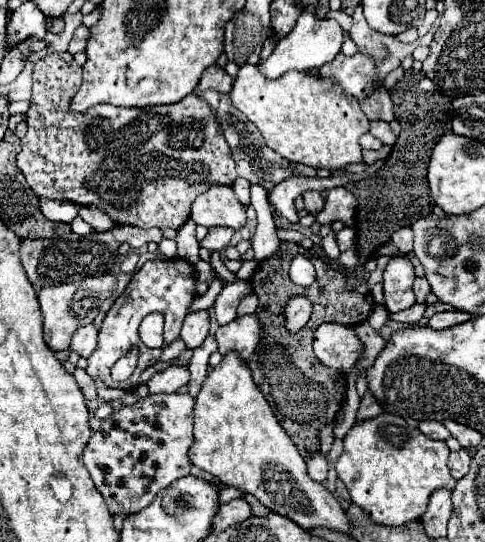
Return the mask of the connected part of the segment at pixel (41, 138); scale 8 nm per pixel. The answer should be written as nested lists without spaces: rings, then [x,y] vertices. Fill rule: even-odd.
[[[52,52],[48,56],[44,56],[42,60],[38,60],[34,64],[34,88],[32,88],[32,100],[30,100],[30,108],[28,108],[28,132],[22,138],[22,150],[16,158],[16,164],[20,168],[20,172],[24,174],[28,186],[32,188],[32,192],[38,198],[48,198],[48,200],[70,200],[74,204],[80,206],[96,206],[100,210],[104,210],[114,222],[120,224],[132,224],[138,228],[160,228],[160,230],[168,230],[174,228],[178,230],[188,218],[190,218],[190,206],[194,202],[194,198],[202,192],[206,192],[206,188],[214,186],[214,184],[226,184],[230,186],[238,177],[236,168],[234,168],[234,160],[230,154],[230,146],[226,144],[224,136],[222,136],[222,128],[218,124],[218,120],[214,118],[212,110],[206,106],[206,102],[194,94],[188,94],[184,100],[176,102],[176,104],[168,104],[168,106],[150,106],[150,108],[122,108],[122,106],[112,106],[112,104],[98,104],[90,110],[86,110],[84,114],[78,114],[70,108],[70,100],[72,100],[72,88],[78,88],[82,80],[82,66],[76,64],[74,56],[70,52]]]

